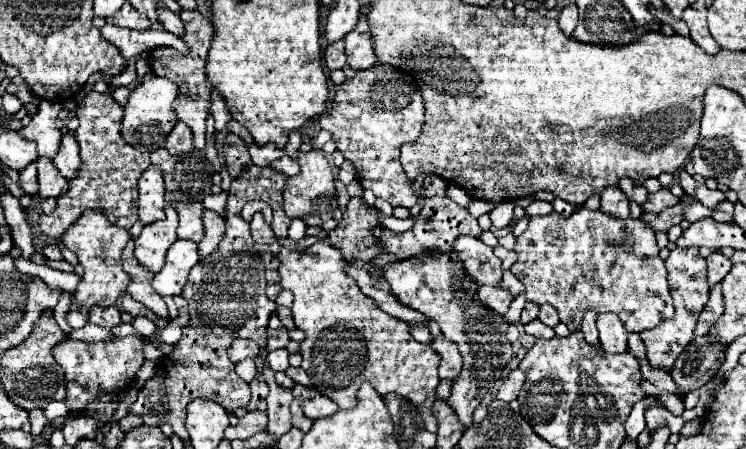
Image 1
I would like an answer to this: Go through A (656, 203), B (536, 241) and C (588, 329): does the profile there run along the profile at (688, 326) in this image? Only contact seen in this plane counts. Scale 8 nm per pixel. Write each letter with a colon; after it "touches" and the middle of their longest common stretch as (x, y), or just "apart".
A: apart
B: touches (672, 301)
C: apart

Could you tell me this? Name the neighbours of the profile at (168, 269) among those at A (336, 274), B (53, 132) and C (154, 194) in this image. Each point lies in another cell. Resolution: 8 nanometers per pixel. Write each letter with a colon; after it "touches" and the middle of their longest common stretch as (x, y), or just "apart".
A: apart
B: apart
C: apart

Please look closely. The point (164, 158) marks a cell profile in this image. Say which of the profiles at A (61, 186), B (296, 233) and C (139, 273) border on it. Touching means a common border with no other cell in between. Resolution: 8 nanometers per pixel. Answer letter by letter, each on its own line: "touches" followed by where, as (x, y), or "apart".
A: apart
B: apart
C: apart

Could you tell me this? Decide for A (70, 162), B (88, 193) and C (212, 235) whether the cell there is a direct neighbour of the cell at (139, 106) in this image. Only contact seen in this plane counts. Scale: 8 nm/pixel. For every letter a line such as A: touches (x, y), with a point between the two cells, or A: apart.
A: apart
B: touches (123, 138)
C: apart

